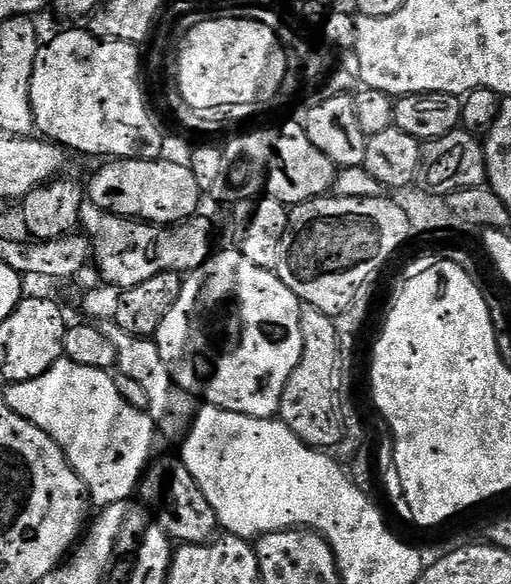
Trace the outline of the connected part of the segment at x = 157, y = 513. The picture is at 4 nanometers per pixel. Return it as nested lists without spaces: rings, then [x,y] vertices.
[[[155,458],[142,476],[141,495],[143,499],[141,502],[148,508],[157,526],[161,527],[171,540],[179,544],[208,543],[219,534],[220,526],[216,511],[212,509],[208,498],[204,497],[203,490],[197,485],[196,479],[192,477],[180,458]]]

